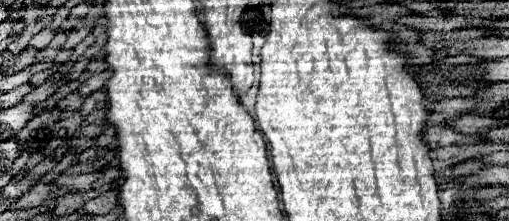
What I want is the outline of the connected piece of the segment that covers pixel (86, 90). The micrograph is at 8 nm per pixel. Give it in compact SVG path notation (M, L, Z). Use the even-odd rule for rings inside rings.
M105 70L85 80L82 85L82 96L86 97L105 86L106 81L112 76L112 71Z

